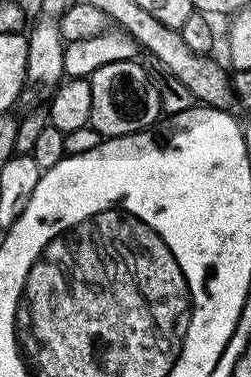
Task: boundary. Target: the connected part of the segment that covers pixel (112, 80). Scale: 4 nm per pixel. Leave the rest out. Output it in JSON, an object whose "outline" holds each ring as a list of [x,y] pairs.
{"outline":[[[140,61],[103,64],[103,68],[90,74],[88,79],[91,84],[89,125],[101,134],[102,139],[138,134],[140,130],[150,129],[162,117],[159,92],[155,92]]]}

